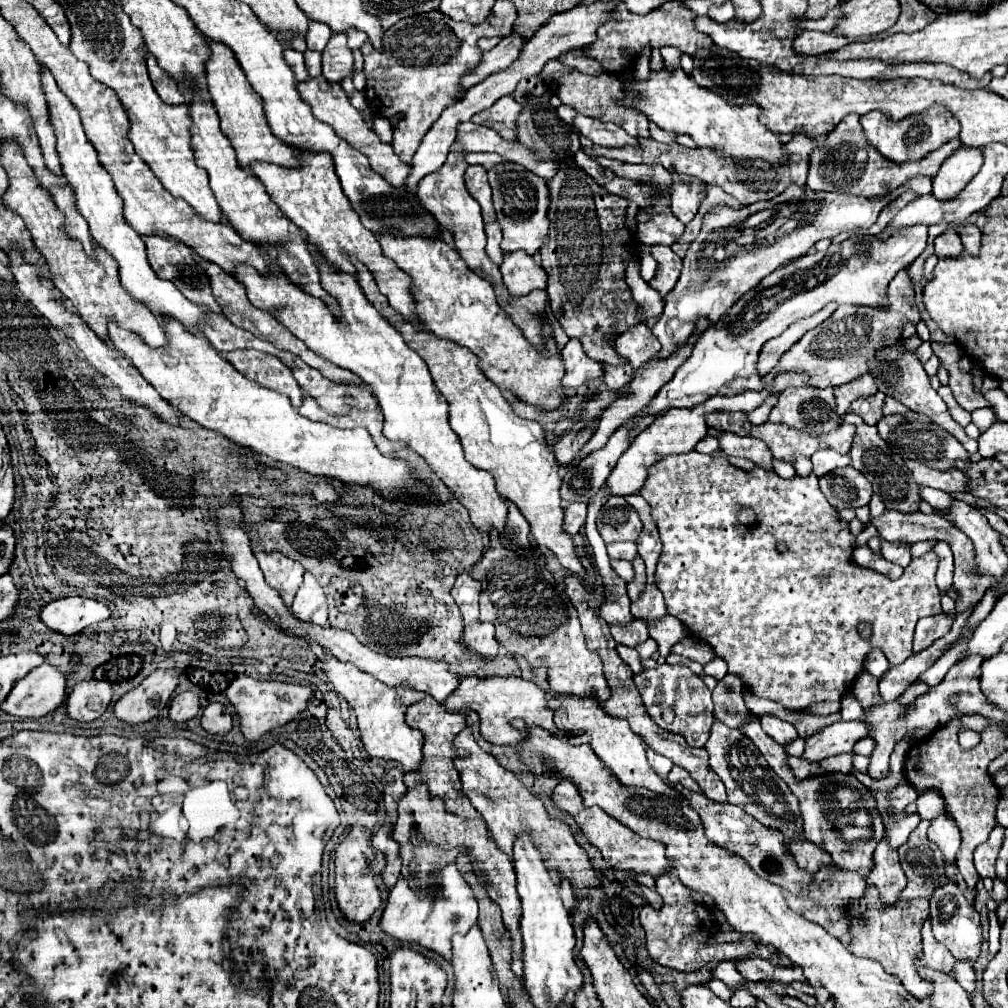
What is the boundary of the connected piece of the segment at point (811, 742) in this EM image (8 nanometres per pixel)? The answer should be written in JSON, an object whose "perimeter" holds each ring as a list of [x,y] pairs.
{"perimeter":[[[863,719],[831,723],[825,729],[817,731],[805,739],[803,757],[807,761],[821,761],[831,755],[849,753],[849,751],[853,751],[853,745],[859,739],[869,737],[869,733],[871,733],[871,727]]]}

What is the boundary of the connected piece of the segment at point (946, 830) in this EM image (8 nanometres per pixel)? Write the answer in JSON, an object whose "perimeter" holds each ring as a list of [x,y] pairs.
{"perimeter":[[[943,814],[931,821],[927,836],[933,843],[939,845],[939,849],[945,855],[955,855],[955,851],[959,849],[959,843],[961,843],[959,829],[955,827],[955,821],[947,814]]]}

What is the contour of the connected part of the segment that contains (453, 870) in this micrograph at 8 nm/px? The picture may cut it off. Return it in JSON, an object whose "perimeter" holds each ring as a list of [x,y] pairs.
{"perimeter":[[[447,863],[439,869],[439,873],[431,875],[433,885],[429,887],[427,897],[417,897],[409,887],[407,879],[401,875],[397,885],[389,891],[389,899],[385,911],[381,915],[381,927],[389,935],[401,941],[413,941],[421,947],[433,949],[445,959],[451,959],[451,937],[455,933],[467,931],[477,921],[477,903],[471,895],[471,887],[457,869],[457,863]]]}

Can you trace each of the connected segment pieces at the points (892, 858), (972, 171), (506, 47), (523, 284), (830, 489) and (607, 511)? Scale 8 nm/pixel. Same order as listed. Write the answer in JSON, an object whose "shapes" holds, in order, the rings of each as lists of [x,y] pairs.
{"shapes":[[[[887,833],[875,849],[875,865],[867,875],[867,883],[873,883],[881,893],[881,901],[889,905],[899,899],[899,893],[907,883],[905,873],[899,865],[897,851],[891,849],[887,843]]],[[[961,147],[957,153],[953,153],[939,169],[939,173],[933,179],[933,195],[941,201],[951,201],[963,187],[967,187],[969,179],[973,179],[979,173],[979,167],[983,163],[981,149]]],[[[519,33],[503,37],[497,47],[483,53],[483,61],[479,63],[479,67],[463,77],[463,89],[469,89],[469,87],[477,85],[479,81],[489,77],[491,73],[507,69],[521,55],[523,43],[525,43],[523,35],[519,35]]],[[[525,251],[505,253],[499,269],[503,273],[503,283],[515,297],[527,295],[533,289],[545,289],[547,285],[547,273],[537,259]]],[[[853,467],[835,469],[833,473],[823,475],[819,479],[819,487],[835,509],[865,507],[873,495],[873,487],[867,477]]],[[[609,497],[597,515],[597,529],[605,543],[637,541],[643,523],[623,497]]]]}

